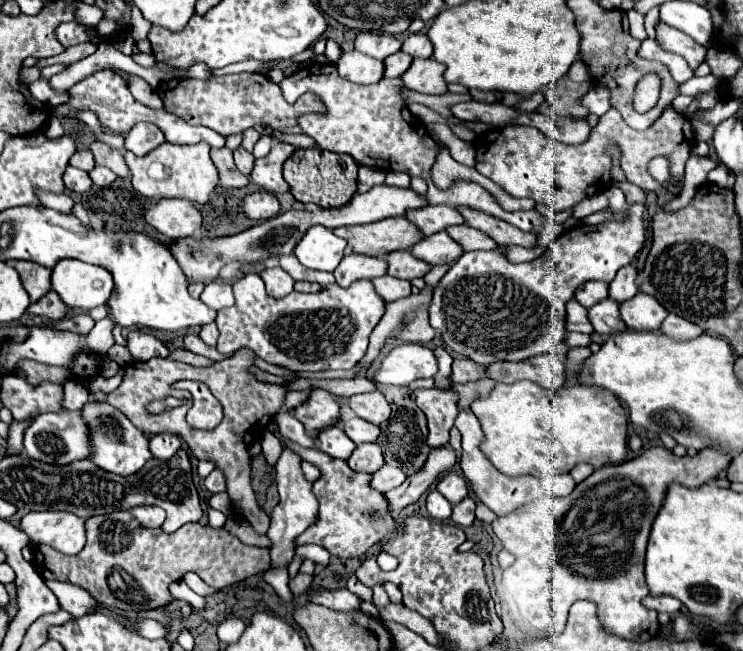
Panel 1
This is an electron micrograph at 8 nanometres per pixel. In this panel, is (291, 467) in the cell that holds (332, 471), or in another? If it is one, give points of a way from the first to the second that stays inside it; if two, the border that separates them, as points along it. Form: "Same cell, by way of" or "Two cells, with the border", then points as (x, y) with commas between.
Two cells, with the border (284, 447), (290, 448), (290, 450), (294, 450), (297, 454), (299, 454), (299, 456), (301, 456), (302, 459)

